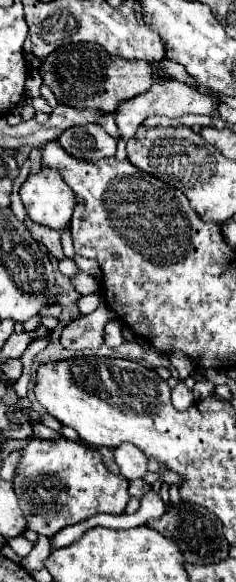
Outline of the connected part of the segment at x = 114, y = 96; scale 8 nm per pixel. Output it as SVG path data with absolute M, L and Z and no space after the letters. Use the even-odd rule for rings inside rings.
M72 43L56 49L40 65L40 75L58 103L78 109L100 109L106 113L114 113L120 101L144 93L154 83L150 63L108 55L96 43Z

